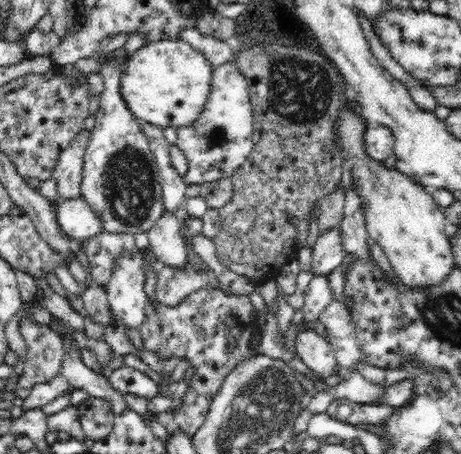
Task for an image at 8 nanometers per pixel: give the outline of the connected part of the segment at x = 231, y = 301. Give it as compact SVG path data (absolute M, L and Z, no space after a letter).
M204 289L194 294L190 294L188 299L176 307L166 307L160 304L156 313L151 305L146 307L146 317L141 325L139 332L143 337L143 345L146 350L154 351L156 355L161 355L165 359L170 357L180 357L180 359L189 359L191 365L196 367L196 373L192 376L189 387L182 398L182 407L176 410L159 413L162 425L166 427L169 433L181 429L186 435L193 435L202 427L207 416L211 401L218 393L222 381L238 363L242 363L245 359L250 358L253 353L250 347L250 339L256 337L258 330L257 317L254 314L255 308L252 306L251 300L244 295L224 294L222 290Z

